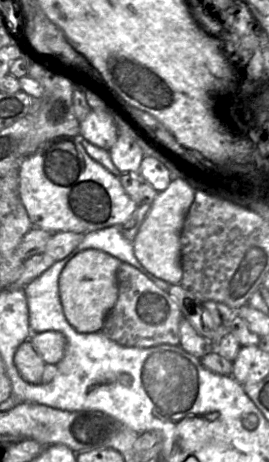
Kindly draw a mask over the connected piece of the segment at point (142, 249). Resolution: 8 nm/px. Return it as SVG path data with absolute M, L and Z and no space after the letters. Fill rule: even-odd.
M182 176L181 178L172 178L169 186L158 192L153 203L150 204L150 211L133 241L133 251L137 260L150 273L170 285L180 284L182 280L180 235L194 196L195 189L190 180Z

